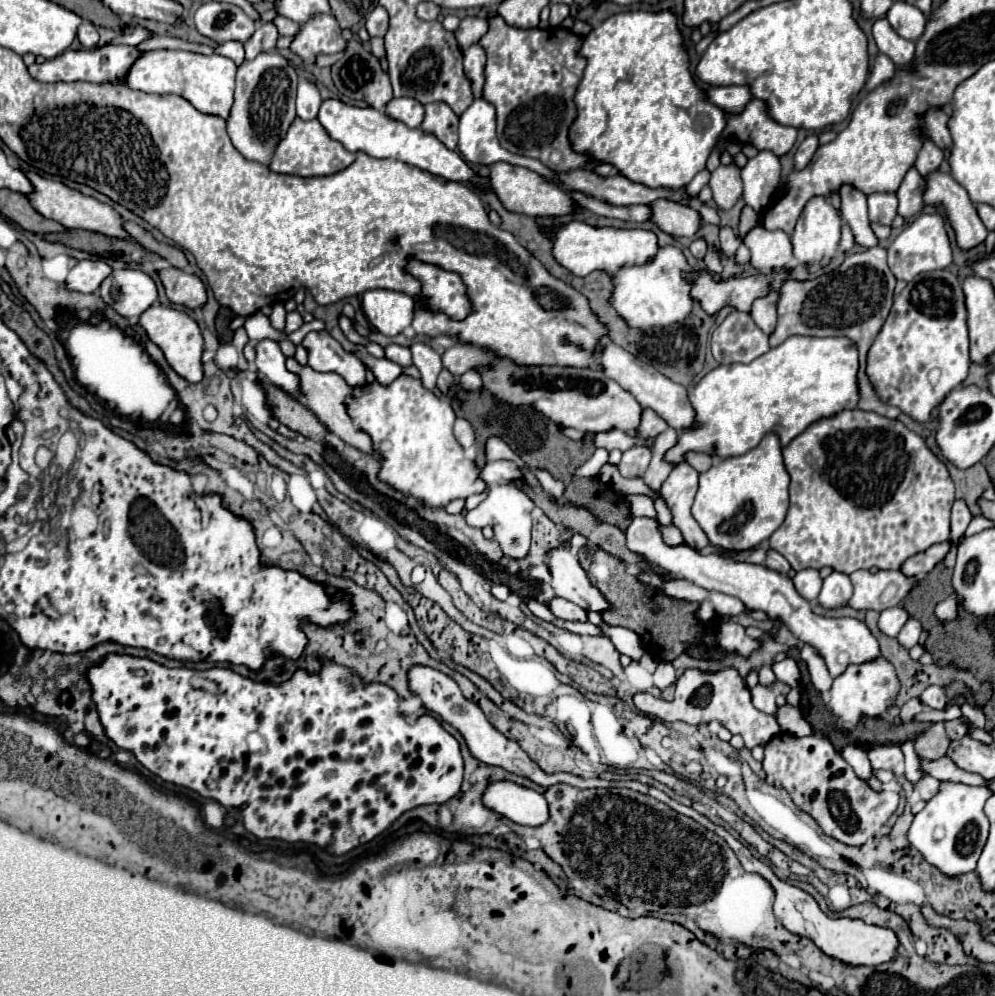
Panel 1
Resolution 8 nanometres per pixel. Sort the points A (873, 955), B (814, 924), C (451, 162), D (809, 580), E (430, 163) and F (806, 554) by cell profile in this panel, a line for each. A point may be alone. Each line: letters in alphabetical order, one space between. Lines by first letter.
A B
C E
D
F

